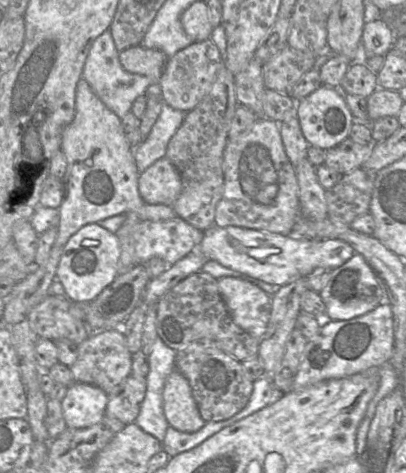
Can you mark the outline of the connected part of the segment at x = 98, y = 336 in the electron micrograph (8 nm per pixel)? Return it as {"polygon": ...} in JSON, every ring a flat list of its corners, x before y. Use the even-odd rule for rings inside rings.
{"polygon":[[118,329,92,331,90,337,78,345,78,357,70,367,74,382,99,387,109,394,132,373,133,354,129,351,125,335]]}

